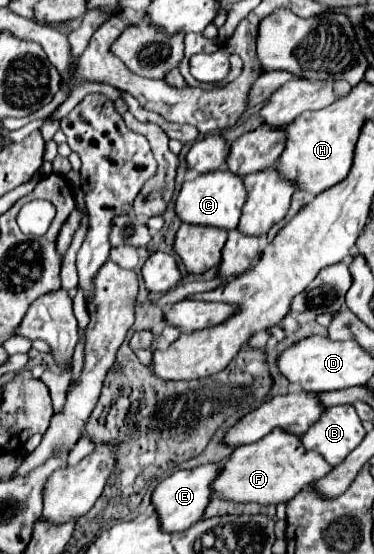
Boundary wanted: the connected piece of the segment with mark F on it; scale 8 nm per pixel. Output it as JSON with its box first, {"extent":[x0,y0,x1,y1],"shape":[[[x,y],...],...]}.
{"extent":[212,430,332,504],"shape":[[[272,430],[258,442],[236,448],[232,456],[222,462],[220,472],[212,482],[212,494],[226,502],[280,504],[288,502],[302,486],[320,480],[330,470],[332,466],[318,452],[308,452],[298,436],[286,436],[286,432]]]}

